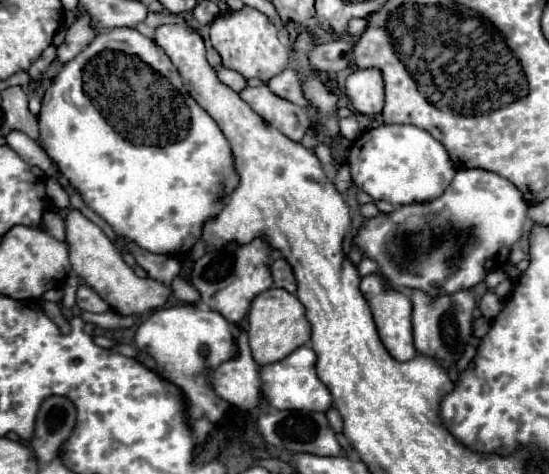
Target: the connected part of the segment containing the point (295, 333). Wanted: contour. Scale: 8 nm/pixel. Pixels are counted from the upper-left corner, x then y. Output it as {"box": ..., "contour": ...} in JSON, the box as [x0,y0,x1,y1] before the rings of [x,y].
{"box":[247,288,311,366],"contour":[[[269,288],[253,300],[249,316],[247,316],[247,324],[249,324],[247,334],[249,334],[251,354],[259,366],[283,360],[295,348],[305,346],[311,338],[311,326],[305,318],[303,304],[297,300],[297,296],[293,296],[281,288]]]}

